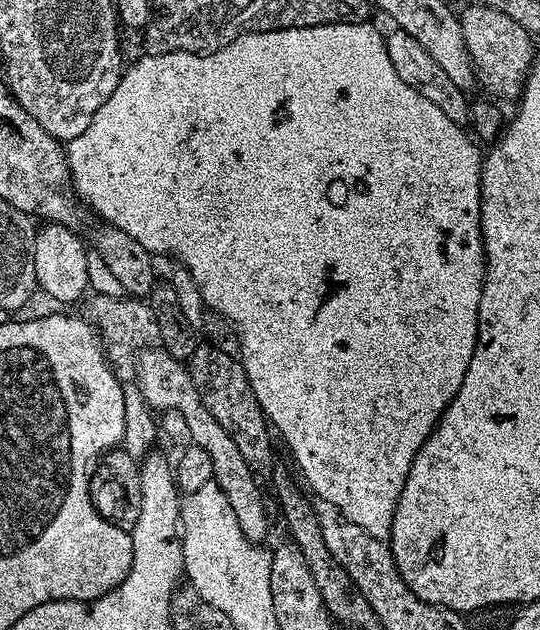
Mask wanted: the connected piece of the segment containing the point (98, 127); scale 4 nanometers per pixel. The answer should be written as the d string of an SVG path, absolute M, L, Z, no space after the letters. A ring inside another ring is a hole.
M333 22L327 26L305 26L304 28L288 28L287 30L262 30L258 34L241 34L232 44L210 54L189 54L188 52L172 52L171 54L147 53L146 58L125 67L122 79L116 84L116 92L100 104L96 116L92 116L92 124L84 128L80 136L65 143L66 159L70 165L70 181L77 197L83 203L87 202L103 219L103 223L112 224L119 230L126 226L126 233L136 240L138 238L154 238L150 242L150 251L158 254L175 254L177 261L186 267L187 272L196 280L196 288L200 288L200 296L211 311L214 310L222 318L227 318L234 325L238 333L238 342L242 345L240 361L246 373L246 382L258 401L257 409L268 419L269 425L282 433L288 449L294 453L302 474L306 477L305 485L318 493L317 497L323 502L331 502L343 518L352 524L360 524L372 536L383 540L389 539L392 520L396 512L396 504L400 500L400 492L410 475L412 460L416 460L416 452L428 440L434 431L434 426L441 420L448 404L460 392L464 384L464 372L468 372L468 364L472 364L472 356L478 339L478 308L482 295L482 282L486 278L486 252L482 248L482 217L480 204L482 203L482 159L483 151L478 151L479 143L469 133L462 131L463 127L457 122L448 120L428 96L424 96L412 84L398 81L396 68L392 68L392 60L388 60L386 39L383 31L378 31L370 22ZM114 182L118 182L118 210L114 210Z

